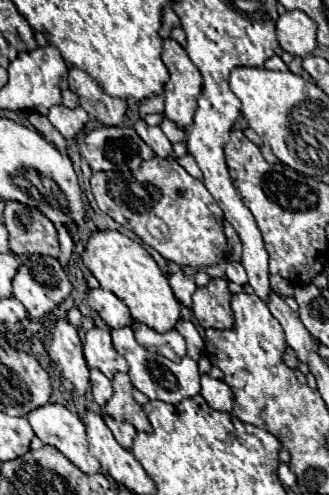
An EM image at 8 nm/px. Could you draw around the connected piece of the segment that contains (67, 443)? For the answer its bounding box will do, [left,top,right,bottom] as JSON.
[28,404,100,474]

